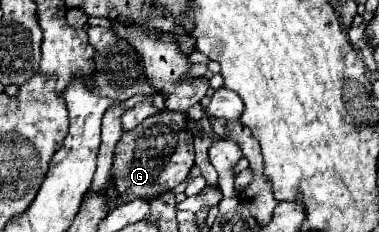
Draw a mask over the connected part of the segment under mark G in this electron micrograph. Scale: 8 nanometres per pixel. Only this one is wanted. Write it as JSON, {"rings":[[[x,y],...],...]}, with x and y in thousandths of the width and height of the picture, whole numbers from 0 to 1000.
{"rings":[[[430,478],[383,513],[351,565],[330,565],[303,634],[303,823],[314,832],[319,875],[351,858],[398,858],[420,832],[462,815],[478,780],[493,772],[515,651],[509,599],[493,556],[493,522],[478,487]]]}

